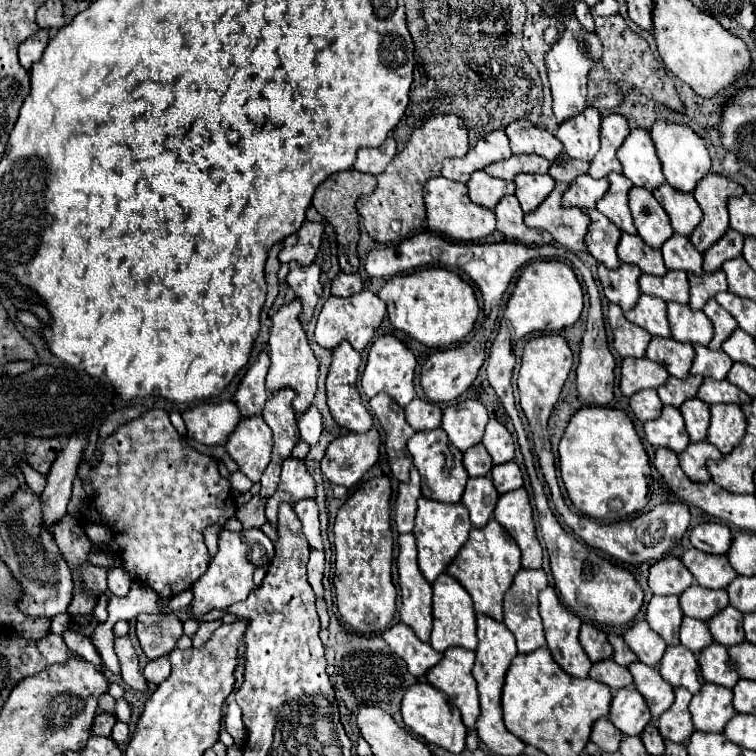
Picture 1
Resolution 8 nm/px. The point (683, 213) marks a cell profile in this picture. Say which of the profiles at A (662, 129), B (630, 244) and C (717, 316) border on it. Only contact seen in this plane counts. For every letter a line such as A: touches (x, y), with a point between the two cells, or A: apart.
A: touches (677, 189)
B: apart
C: apart

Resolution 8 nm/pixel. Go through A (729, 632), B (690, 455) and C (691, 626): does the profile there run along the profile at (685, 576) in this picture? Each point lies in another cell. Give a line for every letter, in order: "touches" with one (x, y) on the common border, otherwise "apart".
A: apart
B: apart
C: apart

